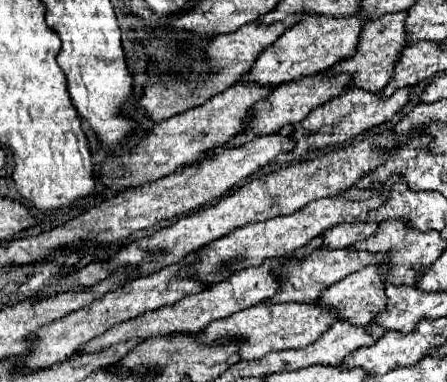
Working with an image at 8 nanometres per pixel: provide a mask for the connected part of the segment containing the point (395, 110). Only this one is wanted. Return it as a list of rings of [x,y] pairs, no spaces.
[[[413,86],[411,88],[401,88],[393,96],[385,96],[381,92],[377,92],[377,94],[375,92],[367,92],[363,88],[347,88],[341,96],[325,102],[319,108],[315,108],[305,120],[295,124],[297,146],[293,150],[293,156],[301,158],[309,148],[325,148],[325,146],[333,146],[337,142],[341,144],[341,142],[353,140],[361,132],[391,120],[393,116],[397,116],[407,106],[411,90],[413,90]]]

